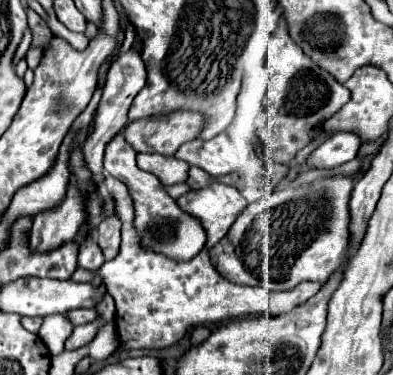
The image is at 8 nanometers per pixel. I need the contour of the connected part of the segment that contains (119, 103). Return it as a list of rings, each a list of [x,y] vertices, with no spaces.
[[[128,50],[110,64],[110,70],[106,76],[106,86],[104,86],[104,92],[102,92],[102,98],[100,98],[100,104],[98,104],[98,110],[94,116],[94,130],[82,146],[84,166],[88,166],[88,170],[92,170],[92,182],[96,182],[96,188],[104,182],[104,176],[102,176],[104,150],[106,150],[108,142],[116,134],[120,134],[120,130],[128,124],[128,108],[130,108],[134,96],[144,88],[144,84],[146,84],[146,68],[144,68],[144,62],[138,52]]]

